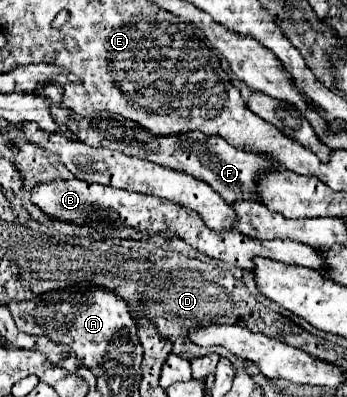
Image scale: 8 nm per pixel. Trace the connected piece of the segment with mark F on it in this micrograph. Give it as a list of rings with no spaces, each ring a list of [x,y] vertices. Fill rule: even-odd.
[[[45,85],[33,89],[33,93],[45,97],[51,101],[51,117],[59,127],[65,127],[75,133],[75,139],[81,143],[87,143],[91,147],[105,147],[113,151],[121,151],[131,157],[139,157],[151,163],[159,163],[163,167],[171,167],[175,171],[183,171],[189,175],[197,175],[205,183],[209,183],[225,203],[233,203],[235,199],[255,199],[255,175],[259,171],[271,169],[271,161],[263,159],[263,155],[251,155],[245,151],[239,151],[231,147],[227,141],[219,137],[207,137],[201,131],[191,131],[187,135],[173,135],[165,139],[155,139],[153,135],[147,135],[141,127],[135,127],[135,123],[127,123],[127,119],[119,119],[119,115],[111,115],[109,111],[101,113],[91,113],[87,119],[79,119],[71,115],[71,111],[59,109],[59,99],[61,99],[61,87],[59,85]]]

